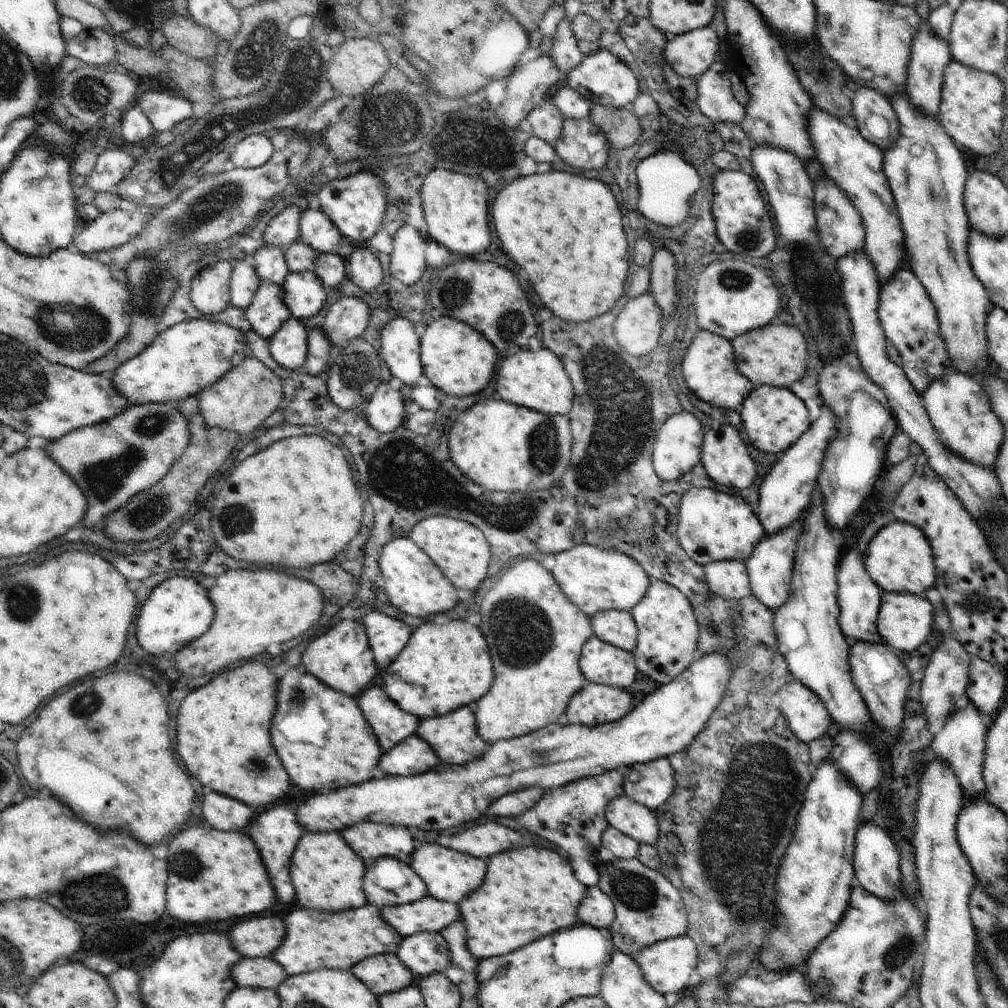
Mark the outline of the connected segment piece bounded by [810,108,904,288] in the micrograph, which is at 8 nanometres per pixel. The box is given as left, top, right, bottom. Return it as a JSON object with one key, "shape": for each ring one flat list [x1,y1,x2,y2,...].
{"shape":[[812,108,810,114,810,136,814,140,816,156,826,168,828,176,850,198,850,202,856,206,856,210,864,220,864,228,866,228,864,252,870,256,870,262,874,264,882,288,882,284,885,285,886,281,894,276,894,272,902,266,902,254,904,254,904,232,888,180,882,172,882,164,884,164,882,150,866,142,858,130,848,128,846,124,838,122,836,118,816,108]]}

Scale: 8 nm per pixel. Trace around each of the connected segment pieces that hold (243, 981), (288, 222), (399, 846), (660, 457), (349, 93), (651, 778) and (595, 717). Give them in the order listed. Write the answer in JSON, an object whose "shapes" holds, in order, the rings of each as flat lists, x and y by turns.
{"shapes":[[[244,957,232,966,232,978,237,987,268,988,277,990,289,978,284,968,271,957]],[[294,204,284,208,278,216,274,216,265,229,264,244,272,244,283,250,290,247,300,237,299,221,301,210]],[[358,822,339,833,350,849,367,864,385,857,407,863,415,852,414,839,404,826]],[[686,411,665,421,662,429,658,430,658,436,654,438,652,454,653,470,662,481,679,480,701,463,703,439,707,431,696,416]],[[366,36,345,40,335,48,327,74,335,93,354,99,370,92,376,84,382,81,390,69,391,63,382,44,373,36]],[[668,757,623,768,625,796,655,811,674,791,674,768]],[[588,682,572,696,565,714,570,724,599,726,631,712,631,700,626,689]]]}

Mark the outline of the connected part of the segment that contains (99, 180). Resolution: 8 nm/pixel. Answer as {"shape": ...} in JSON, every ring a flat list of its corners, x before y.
{"shape":[[108,146,104,147,104,150,99,152,92,174,87,177,88,182,85,187,91,188,97,194,101,191,113,190,122,178,126,178,130,168,134,168,136,160,135,153,130,149,113,150]]}

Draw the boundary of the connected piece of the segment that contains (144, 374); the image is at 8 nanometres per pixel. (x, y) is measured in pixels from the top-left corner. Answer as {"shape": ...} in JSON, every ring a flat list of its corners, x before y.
{"shape":[[204,317,184,321,164,330,138,356,120,364,114,370,114,388,130,400,131,405,143,403,176,403,197,396,216,384,230,368,236,368,247,358,246,336,224,322,212,322]]}

